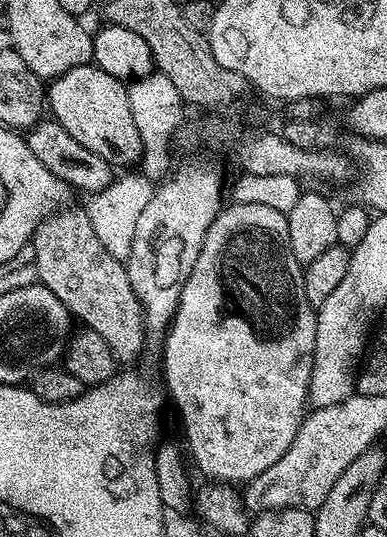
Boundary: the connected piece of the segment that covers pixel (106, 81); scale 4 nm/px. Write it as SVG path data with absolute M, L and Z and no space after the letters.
M89 65L87 67L75 67L59 77L51 80L46 91L46 103L50 108L51 118L70 133L80 144L86 145L90 153L96 153L113 168L128 169L131 163L141 162L144 154L144 136L138 133L138 125L134 125L134 113L130 109L130 97L128 96L128 83L118 77L110 77L102 68Z

